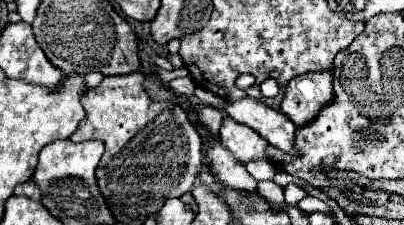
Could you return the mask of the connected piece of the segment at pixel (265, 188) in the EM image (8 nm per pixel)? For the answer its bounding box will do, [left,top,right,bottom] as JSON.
[257,182,285,206]

